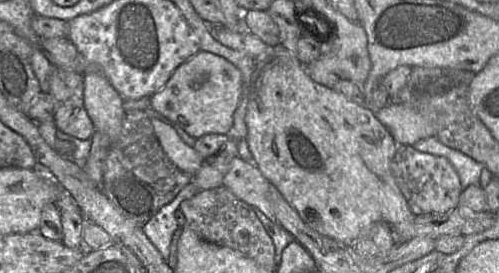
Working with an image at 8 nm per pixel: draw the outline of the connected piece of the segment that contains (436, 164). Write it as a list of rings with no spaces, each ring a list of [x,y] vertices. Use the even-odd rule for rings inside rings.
[[[398,145],[391,168],[398,187],[416,216],[445,213],[459,206],[460,178],[447,158],[420,152],[410,145]]]

